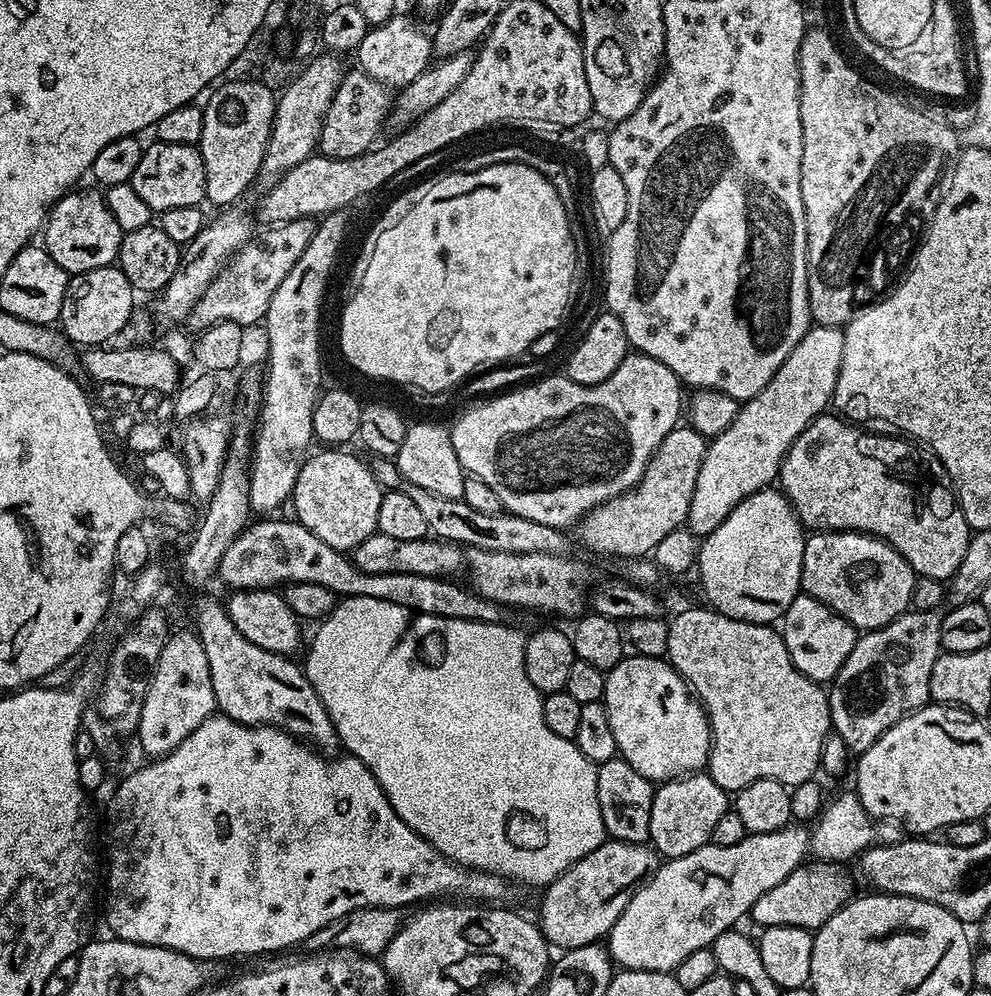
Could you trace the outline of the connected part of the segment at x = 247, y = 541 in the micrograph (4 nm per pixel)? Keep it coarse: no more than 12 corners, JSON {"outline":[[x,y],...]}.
{"outline":[[295,518],[226,546],[229,589],[310,582],[442,618],[508,624],[457,581],[366,574]]}

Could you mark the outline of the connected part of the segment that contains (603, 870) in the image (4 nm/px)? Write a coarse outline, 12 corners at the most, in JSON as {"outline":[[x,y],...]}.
{"outline":[[605,839],[551,881],[538,927],[603,941],[656,873],[648,844]]}

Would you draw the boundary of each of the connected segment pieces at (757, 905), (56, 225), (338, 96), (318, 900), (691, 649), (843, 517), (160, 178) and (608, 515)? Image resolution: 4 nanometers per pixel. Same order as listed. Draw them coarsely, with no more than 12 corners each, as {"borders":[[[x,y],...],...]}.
{"borders":[[[804,862],[754,902],[750,920],[822,927],[853,899],[840,862]],[[69,191],[42,246],[69,274],[117,263],[124,231],[103,195]],[[345,71],[321,123],[319,155],[361,156],[381,139],[390,92]],[[214,714],[117,786],[118,940],[500,906],[358,757]],[[711,607],[666,659],[708,713],[708,775],[821,771],[829,693],[783,635]],[[821,414],[779,487],[951,581],[970,529],[940,459]],[[149,143],[130,182],[153,213],[197,206],[206,170],[190,144]],[[666,434],[629,492],[575,525],[600,556],[644,558],[685,527],[708,440]]]}

